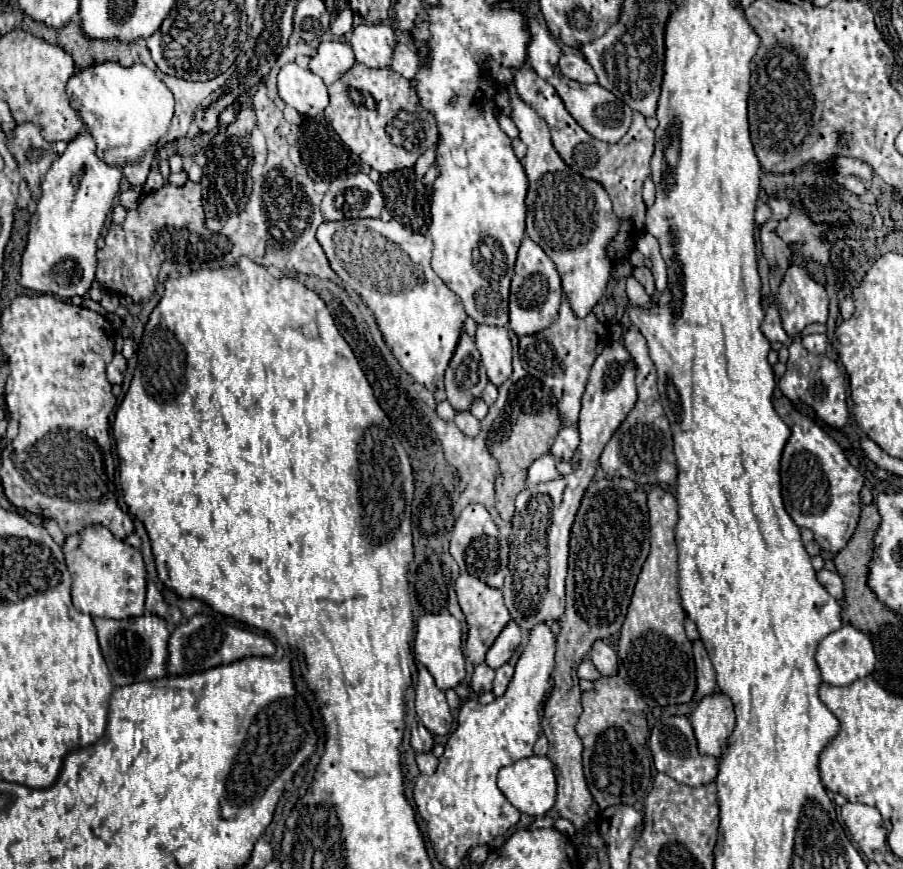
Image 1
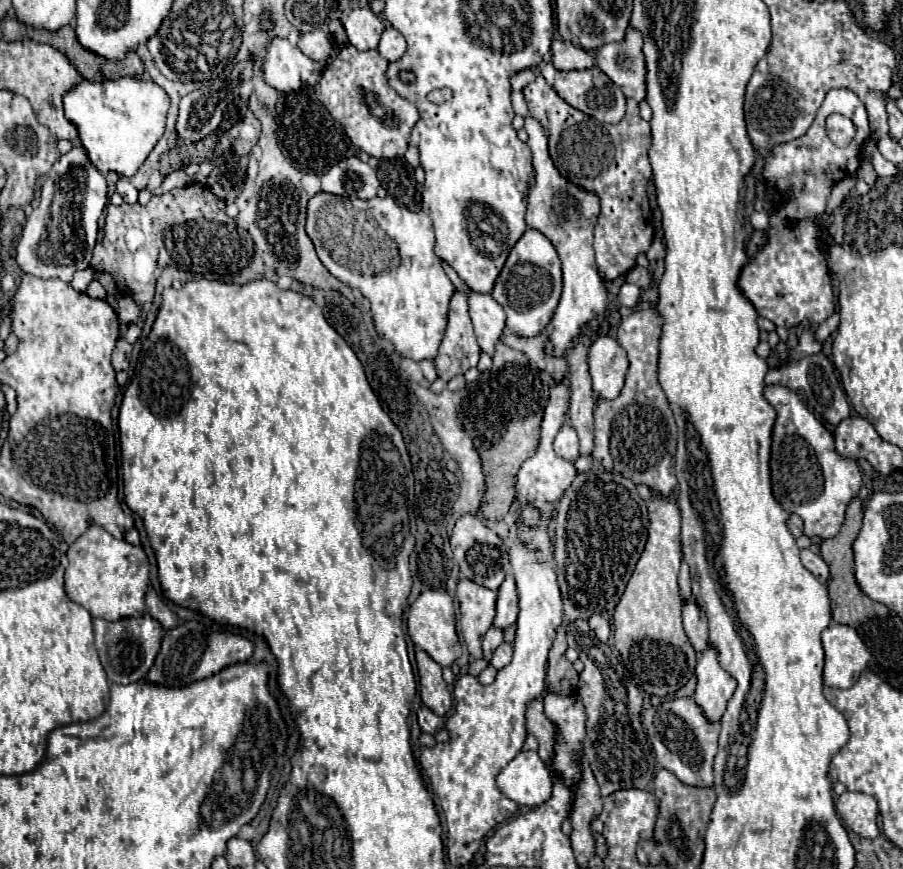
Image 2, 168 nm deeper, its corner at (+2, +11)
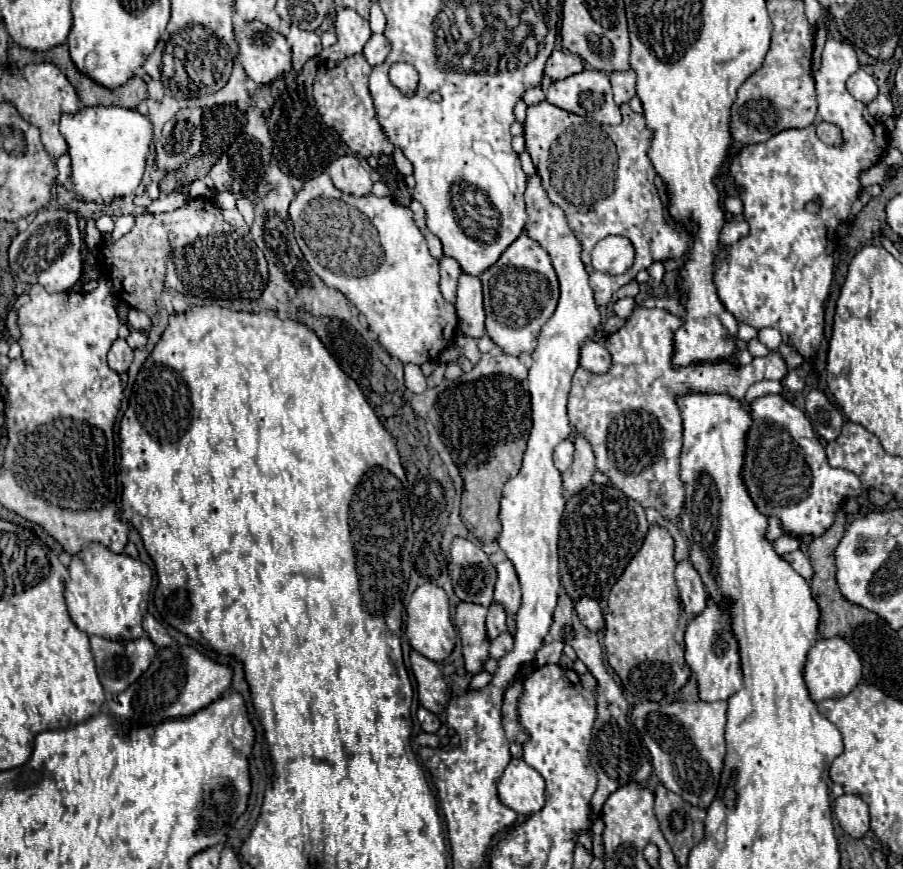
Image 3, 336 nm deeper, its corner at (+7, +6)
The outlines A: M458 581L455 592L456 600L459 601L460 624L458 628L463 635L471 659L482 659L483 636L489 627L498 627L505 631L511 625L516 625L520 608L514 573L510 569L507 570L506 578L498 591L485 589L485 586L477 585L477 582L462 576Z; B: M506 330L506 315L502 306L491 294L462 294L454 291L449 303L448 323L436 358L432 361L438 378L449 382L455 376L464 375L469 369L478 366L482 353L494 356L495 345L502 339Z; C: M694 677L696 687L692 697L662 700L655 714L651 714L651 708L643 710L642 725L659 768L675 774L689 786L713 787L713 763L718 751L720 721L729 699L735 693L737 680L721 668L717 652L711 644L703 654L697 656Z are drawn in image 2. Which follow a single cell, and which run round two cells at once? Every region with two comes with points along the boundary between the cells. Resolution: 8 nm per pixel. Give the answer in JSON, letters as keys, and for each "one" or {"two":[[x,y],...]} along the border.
{"A":{"two":[[498,591],[495,609],[492,626]]},"B":{"two":[[468,295],[467,313],[473,327],[475,339],[482,352]]},"C":{"two":[[692,697],[700,707],[702,714],[709,721],[719,722]]}}

